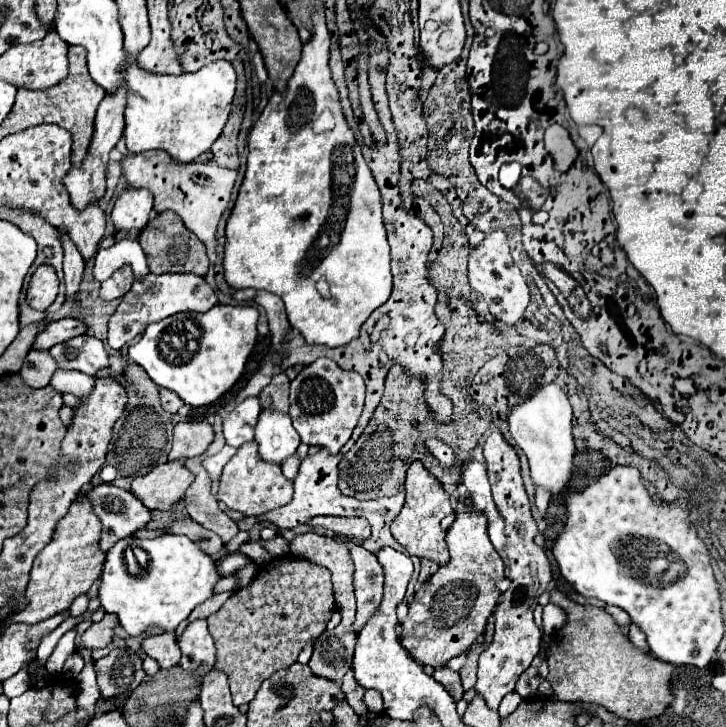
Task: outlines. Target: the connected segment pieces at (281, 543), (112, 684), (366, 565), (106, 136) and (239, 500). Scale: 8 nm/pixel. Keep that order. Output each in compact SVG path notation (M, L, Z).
M278 536L278 538L270 540L270 542L262 542L262 544L264 544L264 548L268 548L268 552L270 552L272 556L276 556L276 558L286 556L286 554L290 552L290 546L288 546L288 542L286 542L282 536Z
M114 648L106 658L94 662L94 670L104 698L130 694L146 678L140 656L130 648Z
M344 542L344 544L350 546L352 560L356 566L354 594L356 594L356 602L358 602L358 612L356 612L354 630L358 632L382 602L382 566L376 560L376 556L372 552L368 552L366 548L362 548L354 542Z
M120 88L116 94L108 94L96 114L96 124L94 124L94 134L88 146L88 154L80 166L72 166L68 174L64 176L64 186L70 194L70 202L76 210L84 210L90 204L98 204L100 198L106 192L106 164L108 164L108 154L110 150L118 144L124 132L124 88Z
M254 440L242 444L238 452L232 456L232 460L224 466L220 486L218 486L218 498L232 510L238 510L246 516L260 516L264 512L270 512L274 508L280 508L292 500L294 484L288 480L280 466L274 462L266 462L258 454L258 444Z

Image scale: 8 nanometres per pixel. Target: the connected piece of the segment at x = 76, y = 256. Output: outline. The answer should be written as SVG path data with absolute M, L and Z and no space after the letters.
M58 230L62 248L64 248L64 280L66 280L66 296L68 300L76 302L78 296L78 286L82 282L82 272L84 272L84 260L82 254L78 252L76 244L70 240L66 230Z

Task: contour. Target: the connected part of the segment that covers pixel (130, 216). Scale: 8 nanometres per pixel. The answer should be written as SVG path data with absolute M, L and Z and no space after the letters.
M126 188L114 208L112 208L112 222L116 230L142 230L152 212L152 194L146 188Z

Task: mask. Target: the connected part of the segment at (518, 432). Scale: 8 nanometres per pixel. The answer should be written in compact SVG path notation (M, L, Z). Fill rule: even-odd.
M556 384L542 386L534 396L510 408L508 428L516 444L528 456L534 484L548 488L552 496L560 494L568 486L572 474L572 460L576 452L572 438L572 408L566 392Z

